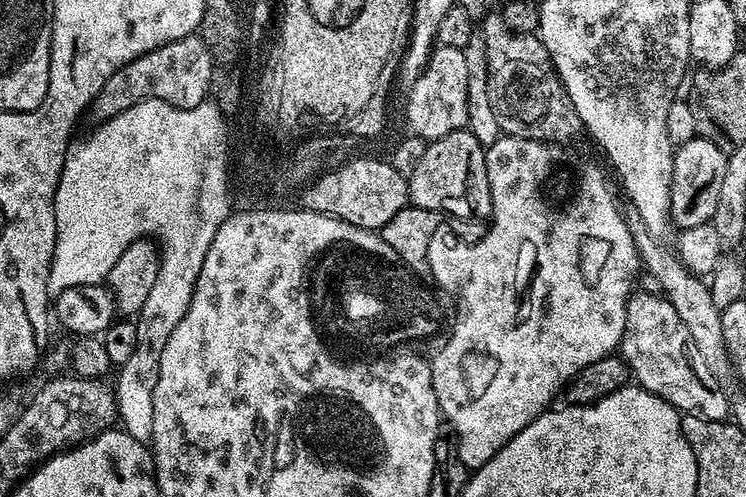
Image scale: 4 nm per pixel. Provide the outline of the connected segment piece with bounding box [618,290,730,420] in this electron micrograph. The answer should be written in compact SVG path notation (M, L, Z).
M633 291L626 306L626 326L618 352L628 365L635 383L645 388L648 393L662 398L665 404L672 404L681 413L701 416L707 420L728 420L730 399L728 400L727 394L720 389L721 381L710 370L710 366L706 366L706 358L698 354L698 346L694 346L694 338L690 338L686 322L678 318L674 306L670 306L670 302L665 300L663 295L652 292Z

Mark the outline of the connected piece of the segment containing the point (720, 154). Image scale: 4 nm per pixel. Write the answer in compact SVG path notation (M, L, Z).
M693 138L679 145L672 158L672 186L668 189L670 220L677 229L702 226L711 221L718 202L719 182L722 180L726 152L713 139Z

